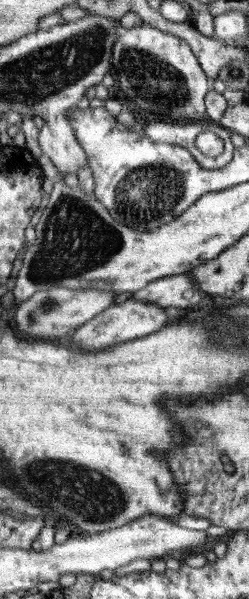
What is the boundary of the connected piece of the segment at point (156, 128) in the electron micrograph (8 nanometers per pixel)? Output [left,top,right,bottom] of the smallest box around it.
[143,121,231,162]

